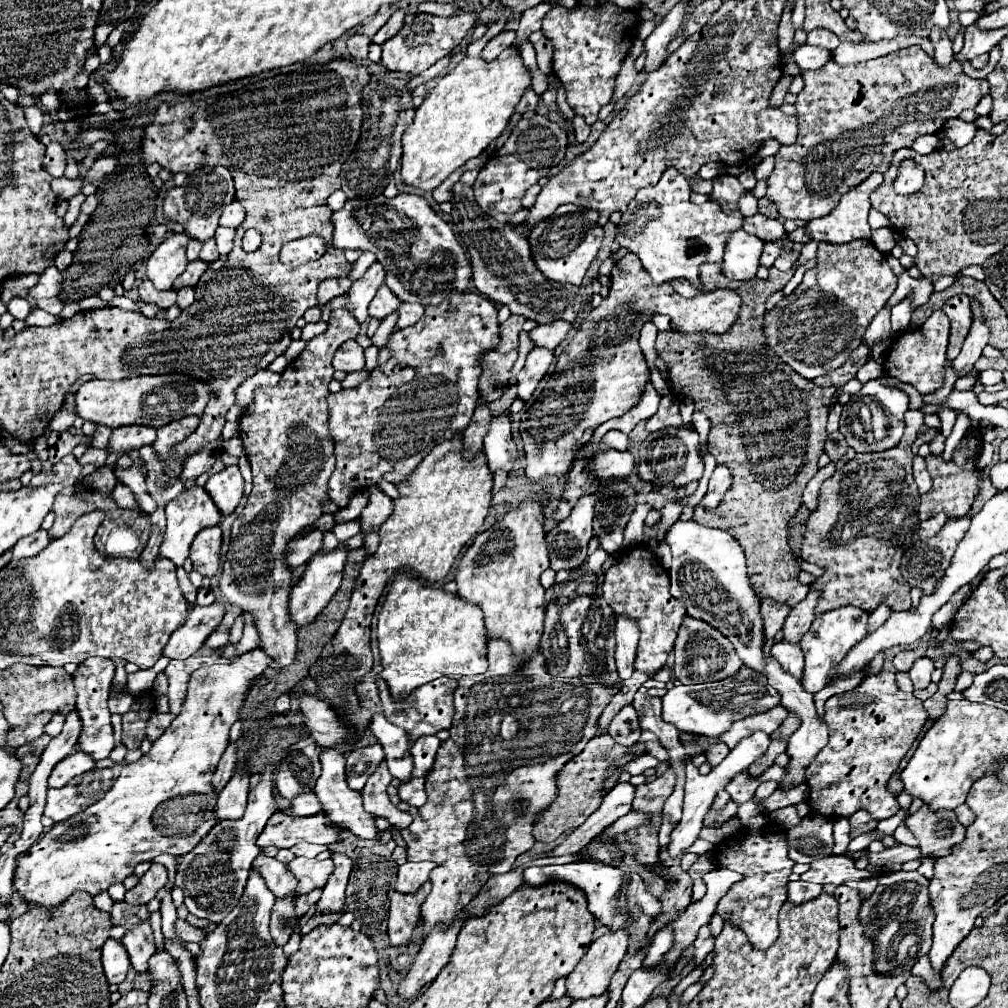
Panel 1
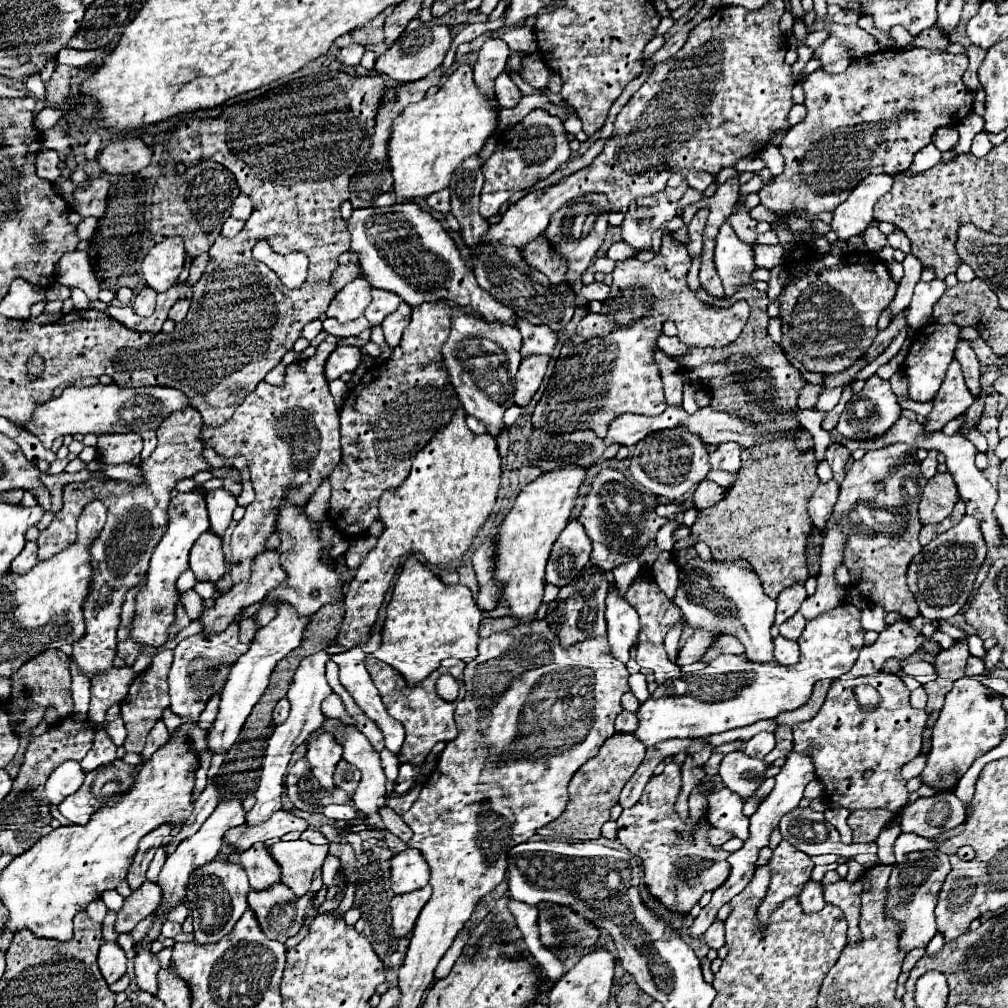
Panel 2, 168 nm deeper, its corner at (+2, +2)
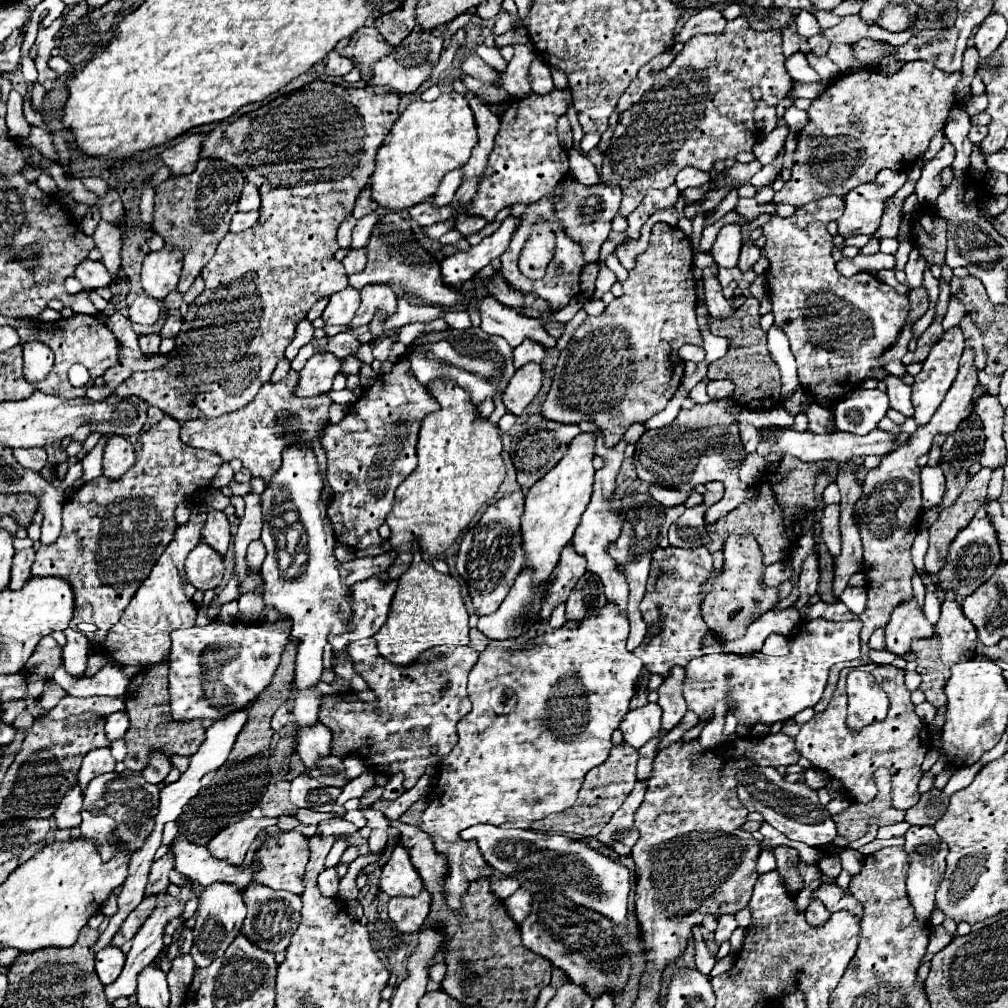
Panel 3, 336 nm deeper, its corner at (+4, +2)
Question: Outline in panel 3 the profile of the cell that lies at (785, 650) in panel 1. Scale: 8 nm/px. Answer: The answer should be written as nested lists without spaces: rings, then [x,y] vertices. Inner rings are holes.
[[[771,635],[771,637],[767,637],[761,653],[765,653],[765,655],[787,655],[789,653],[789,639],[783,635]]]

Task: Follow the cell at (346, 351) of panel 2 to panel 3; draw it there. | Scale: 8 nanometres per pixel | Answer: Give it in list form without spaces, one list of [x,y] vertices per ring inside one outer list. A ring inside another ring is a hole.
[[[331,353],[313,355],[299,371],[295,397],[315,397],[331,389],[333,377],[341,371],[341,361]]]

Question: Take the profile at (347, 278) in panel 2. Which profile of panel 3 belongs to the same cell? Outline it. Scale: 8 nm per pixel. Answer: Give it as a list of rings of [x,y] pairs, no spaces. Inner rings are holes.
[[[351,249],[347,253],[347,257],[343,259],[343,267],[345,271],[351,275],[351,273],[359,273],[367,263],[367,257],[365,257],[365,249]]]

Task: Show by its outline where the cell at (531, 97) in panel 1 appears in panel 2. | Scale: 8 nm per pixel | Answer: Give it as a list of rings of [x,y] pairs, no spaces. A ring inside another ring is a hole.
[[[501,73],[495,79],[495,91],[497,91],[499,105],[503,105],[503,107],[515,107],[523,97],[521,89],[511,81],[511,77],[507,73]]]

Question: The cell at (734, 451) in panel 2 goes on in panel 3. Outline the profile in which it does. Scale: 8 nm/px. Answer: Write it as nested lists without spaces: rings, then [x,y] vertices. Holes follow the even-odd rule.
[[[741,425],[741,441],[747,453],[753,453],[761,441],[759,437],[759,429],[753,425]]]

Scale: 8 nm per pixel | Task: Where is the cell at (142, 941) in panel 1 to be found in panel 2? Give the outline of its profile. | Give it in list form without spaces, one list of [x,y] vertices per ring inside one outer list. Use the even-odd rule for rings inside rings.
[[[145,945],[143,949],[135,951],[133,963],[135,963],[133,967],[135,967],[137,985],[147,993],[155,993],[157,991],[157,971],[159,971],[157,955],[151,953],[149,945]]]

